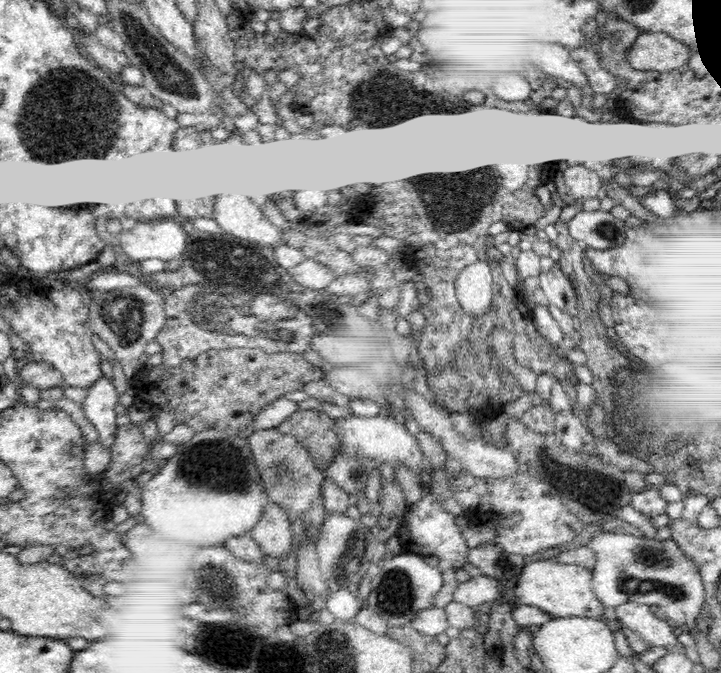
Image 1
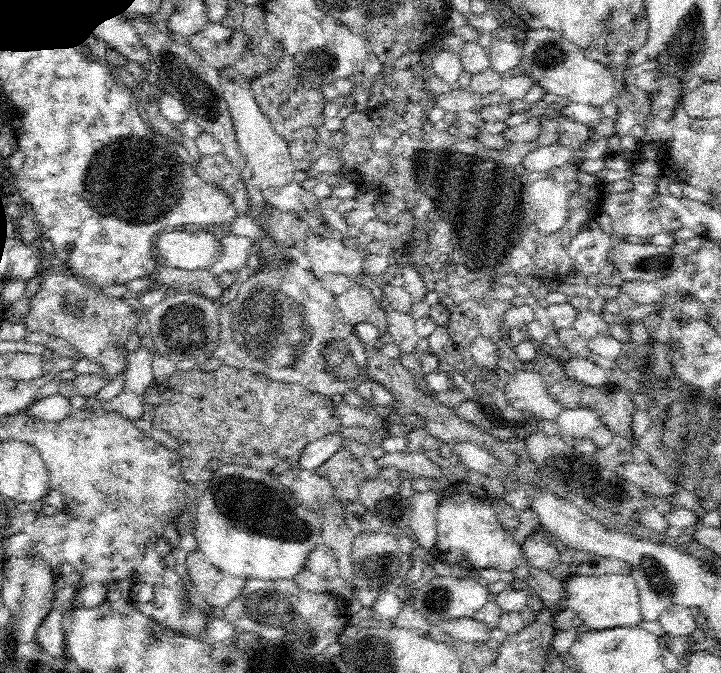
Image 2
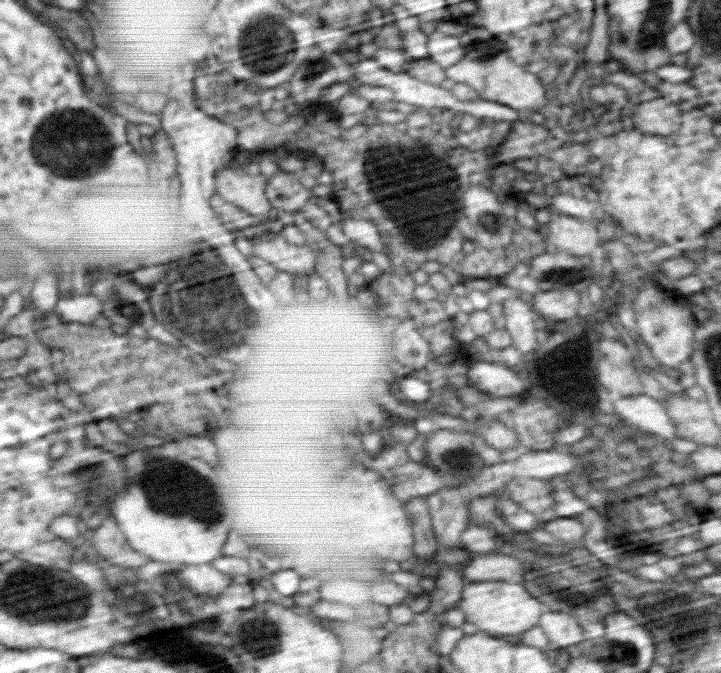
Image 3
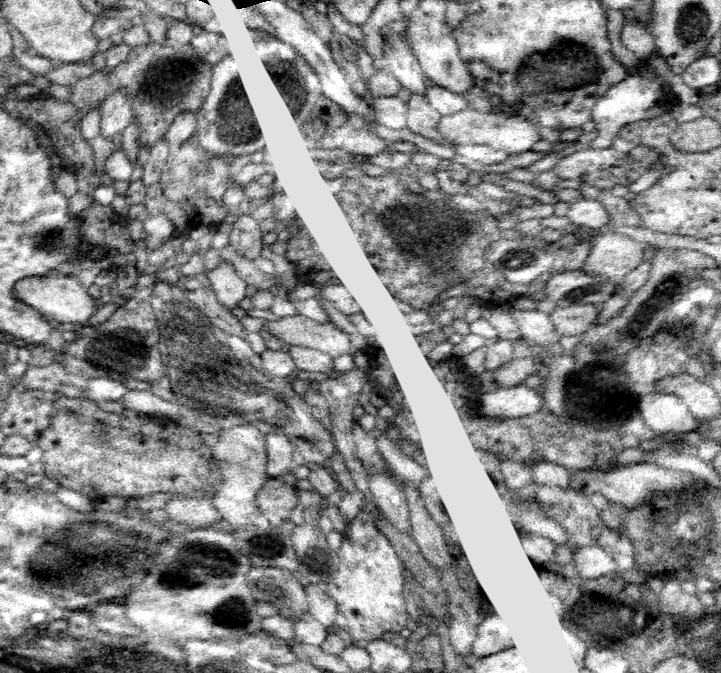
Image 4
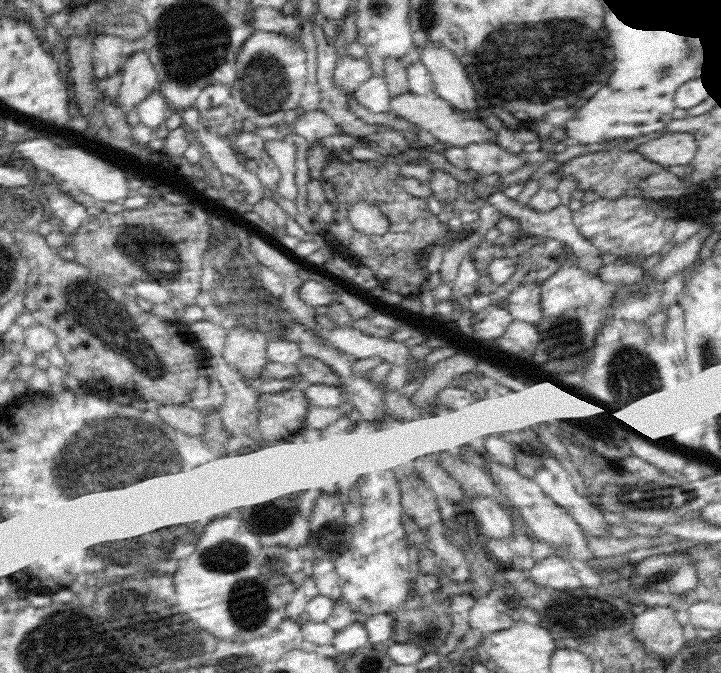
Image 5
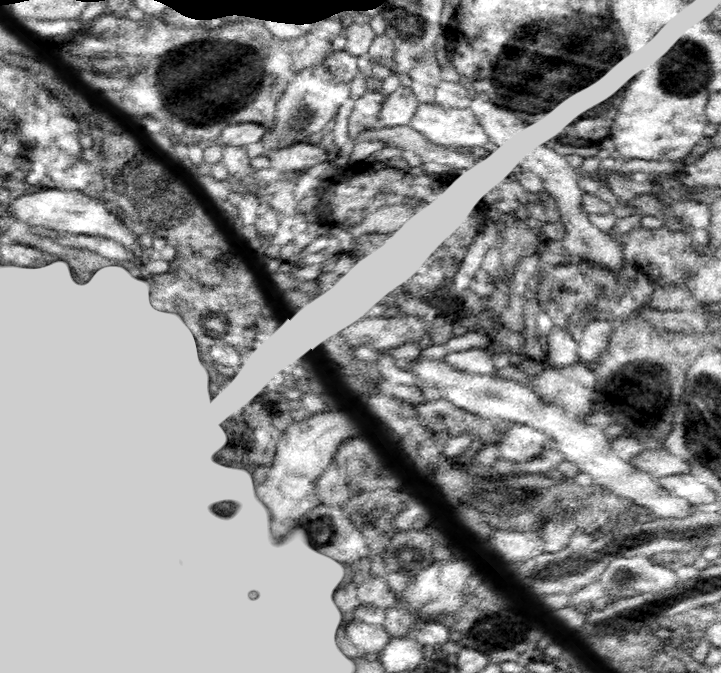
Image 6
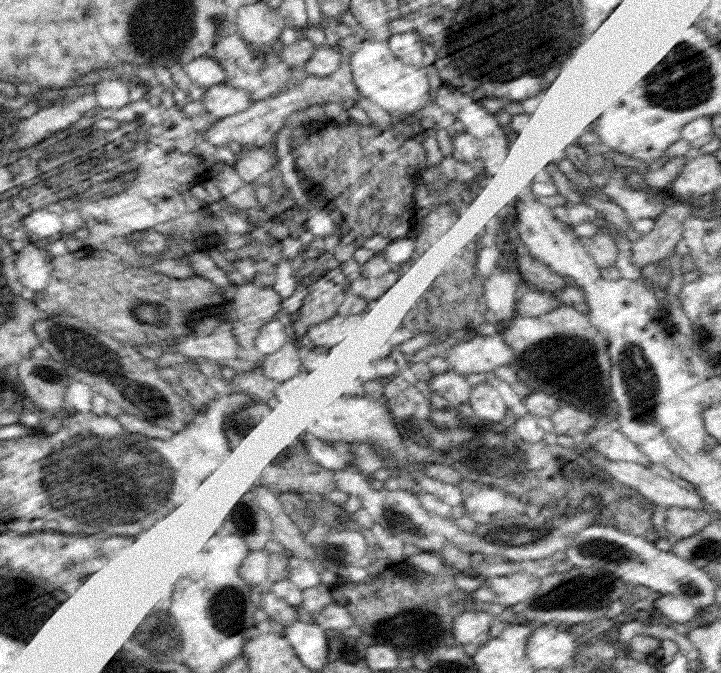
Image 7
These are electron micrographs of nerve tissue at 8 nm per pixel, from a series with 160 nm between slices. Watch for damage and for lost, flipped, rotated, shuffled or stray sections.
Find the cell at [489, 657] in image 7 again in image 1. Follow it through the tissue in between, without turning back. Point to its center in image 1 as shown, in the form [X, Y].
[560, 591]

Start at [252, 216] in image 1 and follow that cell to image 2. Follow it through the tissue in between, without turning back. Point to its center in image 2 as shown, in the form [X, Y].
[327, 256]

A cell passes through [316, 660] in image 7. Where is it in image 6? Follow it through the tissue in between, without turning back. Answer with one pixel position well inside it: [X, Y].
[403, 655]

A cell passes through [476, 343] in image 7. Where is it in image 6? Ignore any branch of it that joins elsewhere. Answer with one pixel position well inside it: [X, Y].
[574, 388]

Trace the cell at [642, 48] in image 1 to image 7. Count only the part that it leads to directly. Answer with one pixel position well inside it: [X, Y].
[701, 175]

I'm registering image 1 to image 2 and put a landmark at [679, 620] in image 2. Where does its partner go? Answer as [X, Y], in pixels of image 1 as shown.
[635, 618]

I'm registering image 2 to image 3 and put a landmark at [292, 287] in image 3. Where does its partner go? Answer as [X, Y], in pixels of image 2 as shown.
[367, 307]

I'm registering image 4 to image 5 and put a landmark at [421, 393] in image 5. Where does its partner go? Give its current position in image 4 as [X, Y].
[404, 482]

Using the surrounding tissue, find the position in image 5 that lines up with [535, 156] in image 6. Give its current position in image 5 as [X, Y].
[486, 143]

